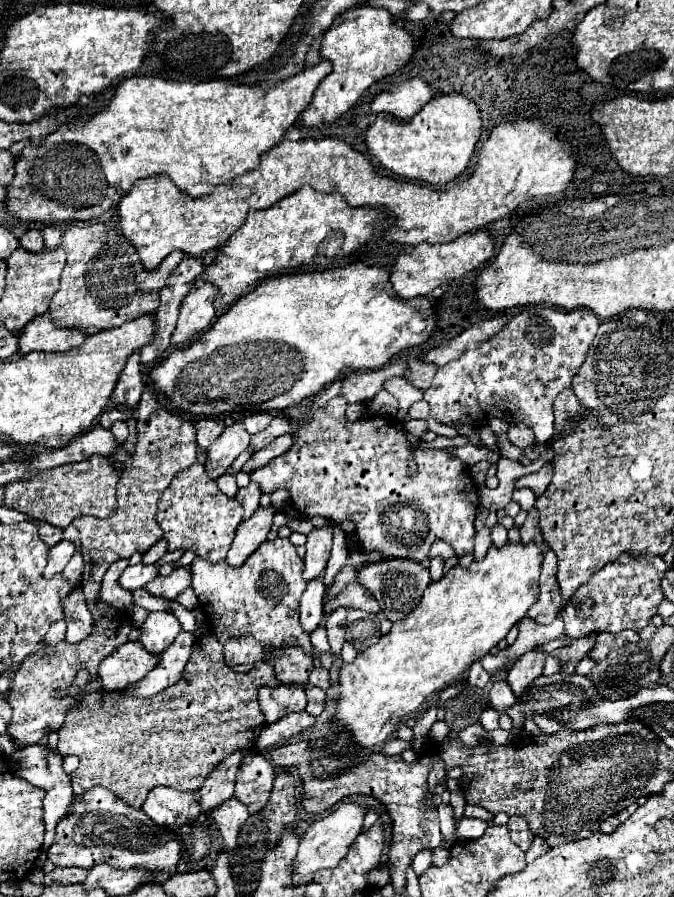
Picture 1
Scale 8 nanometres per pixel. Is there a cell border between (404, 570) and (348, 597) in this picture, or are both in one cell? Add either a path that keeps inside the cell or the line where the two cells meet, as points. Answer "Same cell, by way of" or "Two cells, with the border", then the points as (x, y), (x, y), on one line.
Two cells, with the border (326, 600), (334, 598), (351, 582), (360, 582), (378, 602), (380, 606), (379, 614)

